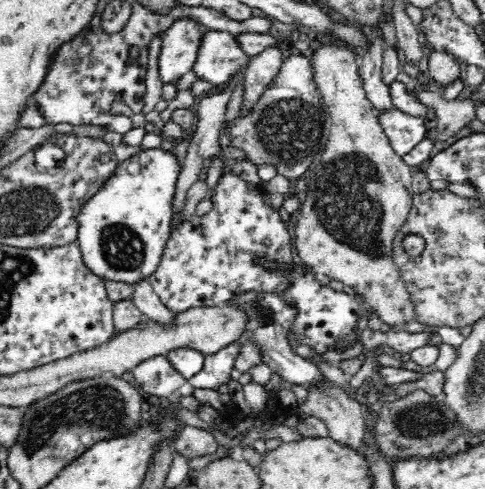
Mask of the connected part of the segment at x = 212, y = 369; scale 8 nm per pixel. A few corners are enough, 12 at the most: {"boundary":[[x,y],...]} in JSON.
{"boundary":[[239,343],[206,355],[186,381],[193,389],[220,391],[231,380]]}

